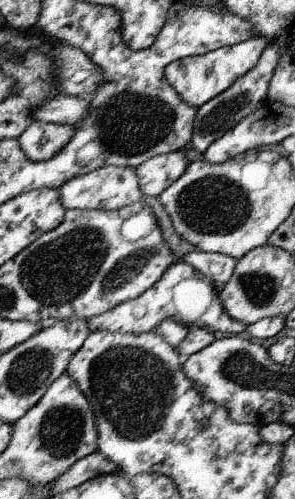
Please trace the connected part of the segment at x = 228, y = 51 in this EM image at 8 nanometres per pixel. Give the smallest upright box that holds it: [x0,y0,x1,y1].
[165,37,269,110]

